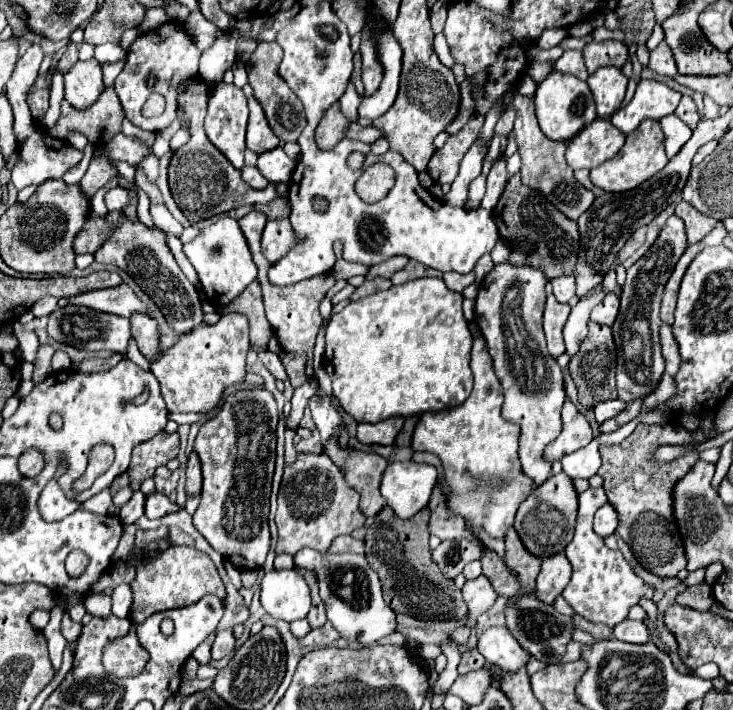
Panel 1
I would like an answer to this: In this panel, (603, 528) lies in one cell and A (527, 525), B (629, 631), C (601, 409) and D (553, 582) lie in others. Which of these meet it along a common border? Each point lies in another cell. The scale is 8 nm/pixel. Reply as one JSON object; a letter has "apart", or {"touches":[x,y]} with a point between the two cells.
{"A":"apart","B":"apart","C":"apart","D":"apart"}

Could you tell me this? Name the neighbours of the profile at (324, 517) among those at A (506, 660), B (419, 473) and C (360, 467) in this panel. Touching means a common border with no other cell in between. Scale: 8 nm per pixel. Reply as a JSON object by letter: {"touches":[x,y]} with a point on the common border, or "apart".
{"A":"apart","B":"apart","C":{"touches":[346,482]}}

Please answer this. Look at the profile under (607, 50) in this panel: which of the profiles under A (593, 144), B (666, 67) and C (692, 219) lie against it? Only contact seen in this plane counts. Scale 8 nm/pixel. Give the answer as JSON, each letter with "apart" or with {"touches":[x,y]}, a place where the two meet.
{"A":"apart","B":"apart","C":"apart"}

